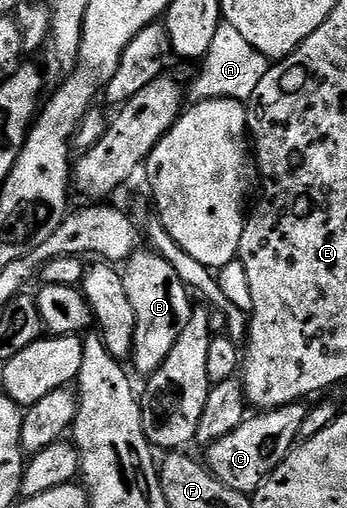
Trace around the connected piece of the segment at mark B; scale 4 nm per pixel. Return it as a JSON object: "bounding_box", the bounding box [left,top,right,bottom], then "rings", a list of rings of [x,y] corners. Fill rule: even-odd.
{"bounding_box":[121,250,193,378],"rings":[[[152,250],[132,252],[121,275],[125,282],[125,294],[129,294],[129,302],[133,302],[135,315],[135,337],[130,363],[135,364],[140,377],[146,378],[159,369],[161,362],[165,362],[169,350],[173,350],[173,342],[177,342],[181,330],[185,330],[193,311],[193,296],[173,266]]]}

